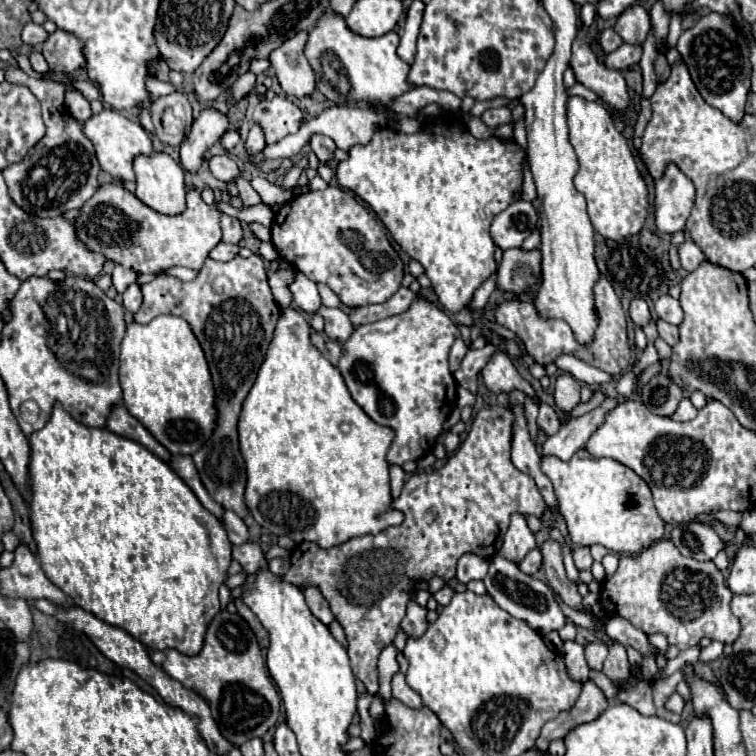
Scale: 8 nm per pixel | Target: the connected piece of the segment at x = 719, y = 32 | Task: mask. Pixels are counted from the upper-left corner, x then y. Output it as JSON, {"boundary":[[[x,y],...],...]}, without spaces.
{"boundary":[[[706,13],[696,19],[696,23],[682,31],[676,49],[682,55],[682,63],[688,67],[690,77],[704,97],[704,101],[716,109],[720,109],[724,115],[728,115],[732,121],[740,121],[744,115],[744,103],[746,95],[750,91],[750,39],[746,33],[742,33],[740,25],[736,23],[730,13]]]}

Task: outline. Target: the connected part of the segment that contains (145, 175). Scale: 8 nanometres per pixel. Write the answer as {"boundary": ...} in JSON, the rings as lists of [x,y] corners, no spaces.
{"boundary":[[[166,153],[134,159],[136,197],[158,213],[178,215],[186,209],[184,169]]]}

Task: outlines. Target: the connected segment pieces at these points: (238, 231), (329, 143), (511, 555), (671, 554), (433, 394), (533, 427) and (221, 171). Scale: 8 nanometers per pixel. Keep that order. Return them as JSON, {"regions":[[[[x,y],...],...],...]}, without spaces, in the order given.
{"regions":[[[[224,215],[220,225],[222,225],[222,241],[224,243],[238,243],[242,239],[242,227],[240,227],[238,219]]],[[[312,135],[310,137],[310,147],[312,151],[316,153],[316,157],[320,159],[320,163],[328,163],[334,159],[334,151],[336,151],[336,145],[330,137],[324,137],[324,135]]],[[[512,515],[508,533],[504,537],[504,545],[498,555],[506,557],[508,561],[514,561],[518,565],[518,561],[522,561],[522,557],[526,557],[526,553],[530,549],[536,549],[536,539],[534,539],[532,531],[528,529],[526,519],[522,515]]],[[[660,539],[636,555],[622,555],[616,573],[604,581],[602,595],[604,595],[604,599],[608,599],[614,605],[614,611],[620,617],[628,619],[634,627],[640,627],[648,635],[664,633],[668,637],[670,645],[676,645],[682,651],[698,645],[702,637],[710,637],[714,641],[732,645],[740,633],[740,621],[730,611],[732,593],[724,585],[722,573],[716,569],[716,565],[712,561],[700,563],[700,561],[694,561],[692,557],[684,557],[670,539]]],[[[416,295],[412,305],[400,313],[386,317],[378,323],[360,325],[354,329],[350,339],[342,343],[342,357],[338,369],[346,381],[346,387],[352,399],[364,409],[364,413],[374,419],[378,425],[386,425],[394,429],[396,437],[388,451],[388,463],[402,465],[404,461],[418,461],[428,455],[444,427],[444,421],[450,417],[456,405],[456,381],[452,377],[448,355],[452,343],[460,337],[458,327],[452,319],[442,313],[434,303],[430,303],[424,295]]],[[[526,395],[526,401],[525,401],[525,410],[524,414],[527,420],[527,426],[529,429],[529,433],[531,436],[531,439],[535,441],[538,427],[537,427],[537,416],[538,416],[538,403]]],[[[216,155],[216,157],[210,157],[208,165],[210,165],[212,175],[214,175],[216,179],[224,181],[224,183],[232,181],[232,179],[238,175],[238,165],[236,165],[236,161],[234,161],[232,157],[228,157],[228,155]]]]}

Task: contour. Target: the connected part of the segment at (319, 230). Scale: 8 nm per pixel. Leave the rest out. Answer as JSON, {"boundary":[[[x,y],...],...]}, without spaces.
{"boundary":[[[328,185],[324,191],[308,191],[304,195],[286,201],[274,217],[272,243],[280,257],[284,257],[288,263],[300,269],[314,283],[328,285],[346,307],[384,303],[388,297],[392,297],[398,291],[402,283],[404,265],[394,247],[390,245],[382,223],[378,223],[370,215],[370,211],[362,203],[358,203],[352,193],[344,191],[342,187]]]}

